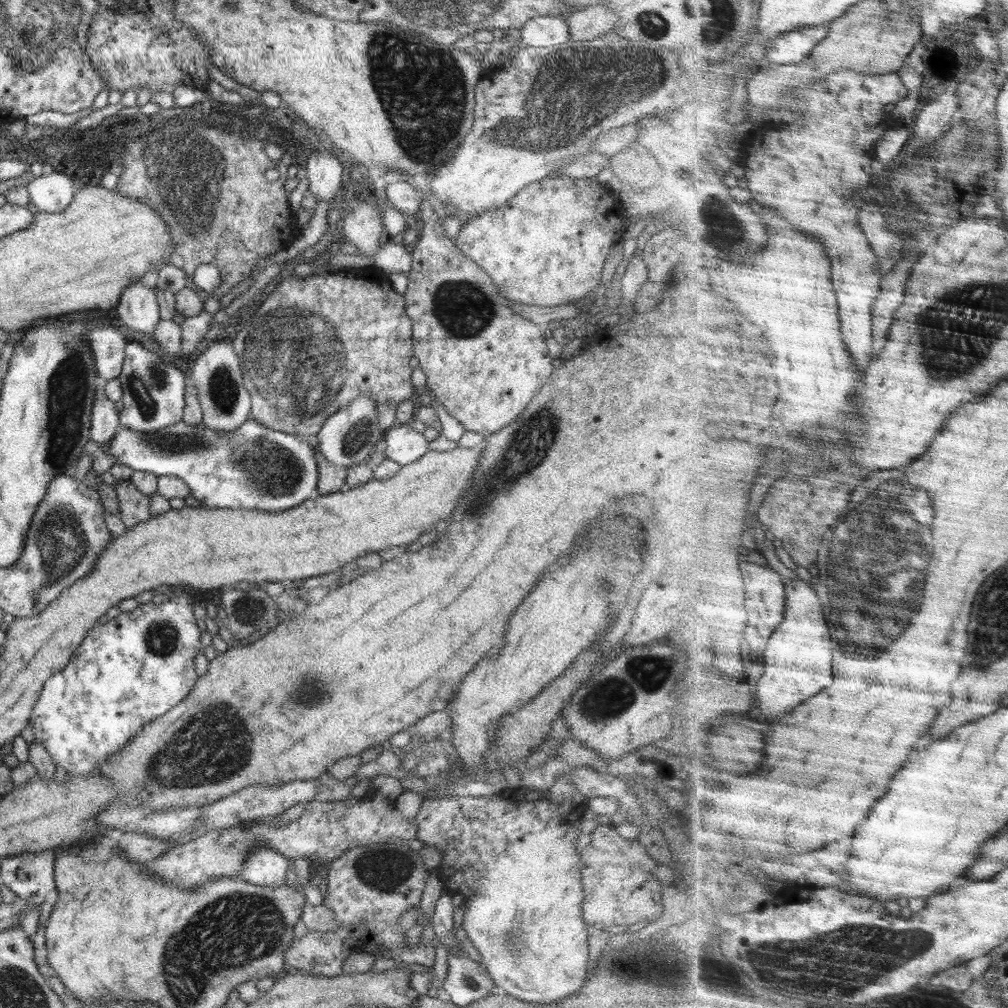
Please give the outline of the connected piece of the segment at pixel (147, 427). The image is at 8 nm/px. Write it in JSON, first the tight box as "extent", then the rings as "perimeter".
{"extent":[117,339,185,434],"perimeter":[[[135,339],[129,340],[125,346],[121,373],[117,376],[123,390],[121,401],[124,408],[119,412],[121,426],[132,429],[136,434],[148,434],[182,421],[185,405],[184,376],[172,362],[158,357]]]}

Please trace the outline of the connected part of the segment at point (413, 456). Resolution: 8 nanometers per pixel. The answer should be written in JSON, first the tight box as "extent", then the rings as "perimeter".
{"extent":[383,423,430,465],"perimeter":[[[409,423],[384,430],[383,440],[386,441],[386,458],[400,465],[416,462],[430,451],[430,442]]]}

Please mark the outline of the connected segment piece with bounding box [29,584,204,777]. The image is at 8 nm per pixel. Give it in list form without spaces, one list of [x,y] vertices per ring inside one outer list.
[[[173,585],[168,600],[156,606],[153,614],[122,611],[113,619],[104,619],[87,633],[82,644],[61,672],[46,680],[29,719],[35,740],[46,747],[55,765],[62,766],[68,777],[88,776],[96,766],[116,754],[138,730],[154,718],[180,704],[196,686],[198,674],[194,659],[204,648],[197,618],[192,611],[192,594],[187,585]]]

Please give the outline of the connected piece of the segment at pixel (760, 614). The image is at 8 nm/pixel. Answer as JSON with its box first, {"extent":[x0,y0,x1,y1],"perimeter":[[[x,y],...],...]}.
{"extent":[742,562,788,654],"perimeter":[[[744,562],[742,564],[742,572],[746,578],[746,588],[748,588],[748,612],[750,612],[750,622],[746,628],[746,640],[752,646],[754,644],[754,654],[764,654],[768,648],[768,640],[772,638],[772,634],[778,630],[778,626],[784,622],[784,614],[788,610],[788,579],[782,576],[782,572],[778,572],[778,568],[772,568],[769,565],[758,566],[752,562]]]}

